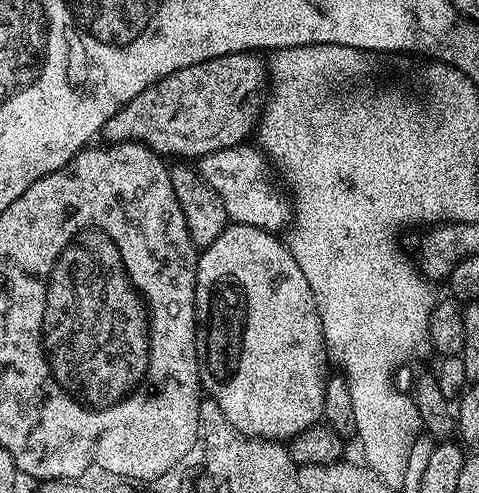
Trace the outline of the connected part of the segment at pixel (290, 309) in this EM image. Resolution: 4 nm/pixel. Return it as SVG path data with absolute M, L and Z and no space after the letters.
M231 223L213 241L213 245L202 248L199 255L199 266L195 269L195 344L199 358L199 381L202 390L210 398L221 405L221 413L243 435L251 435L255 439L273 439L276 441L290 441L301 429L309 429L309 425L323 419L323 406L325 405L325 385L329 368L329 352L327 340L323 338L323 326L319 316L319 306L313 297L313 289L309 289L309 281L305 281L305 273L301 273L301 265L293 257L290 246L279 240L278 234L262 231L253 225Z

